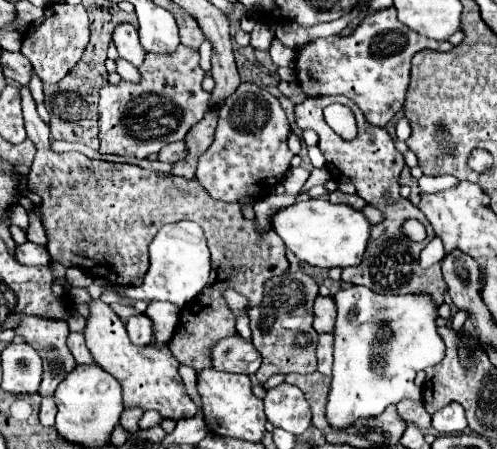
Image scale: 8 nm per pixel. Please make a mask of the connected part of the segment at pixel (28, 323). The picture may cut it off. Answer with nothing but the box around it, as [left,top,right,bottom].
[15,316,77,398]

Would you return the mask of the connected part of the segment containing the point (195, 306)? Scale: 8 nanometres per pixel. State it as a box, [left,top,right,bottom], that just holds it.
[21,88,289,370]

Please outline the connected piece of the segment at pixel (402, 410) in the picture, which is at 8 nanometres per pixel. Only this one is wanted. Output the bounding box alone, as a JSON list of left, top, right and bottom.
[397,400,431,430]

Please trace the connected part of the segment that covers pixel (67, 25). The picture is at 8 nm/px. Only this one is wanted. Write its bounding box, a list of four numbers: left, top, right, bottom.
[21,4,89,84]

